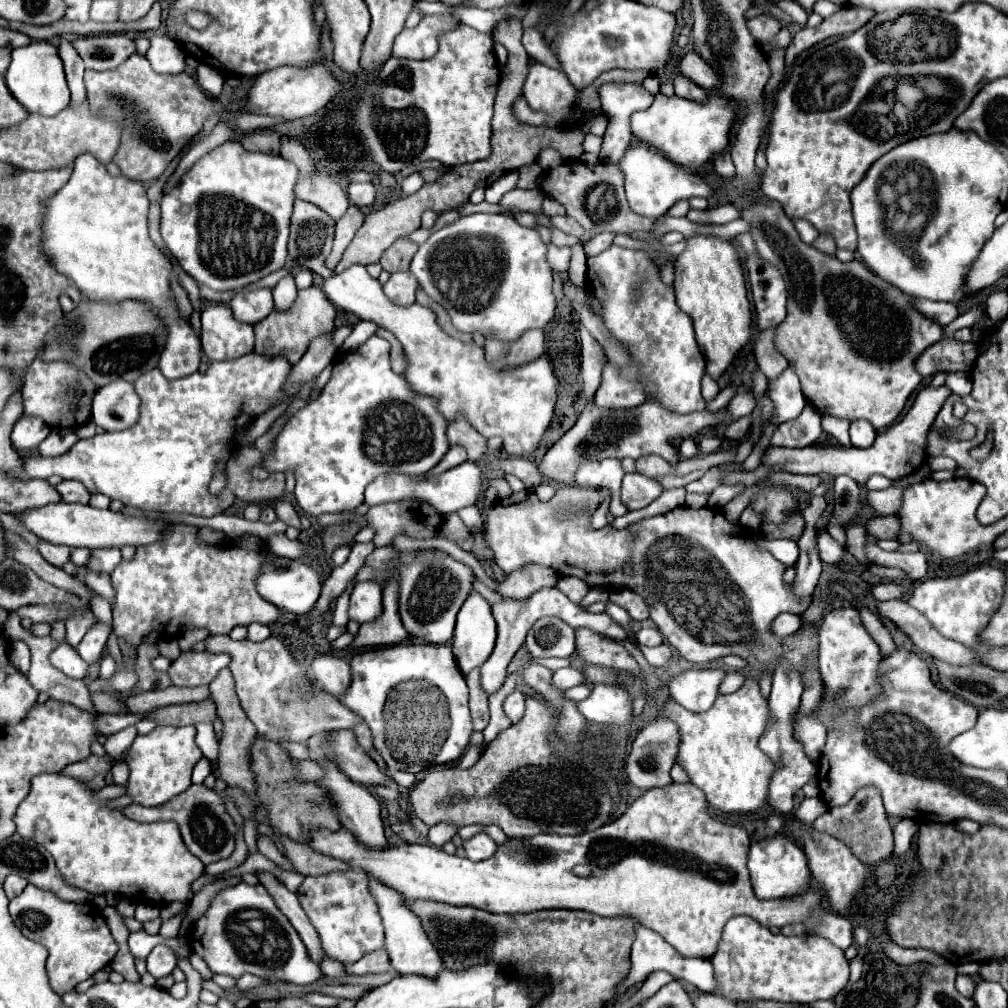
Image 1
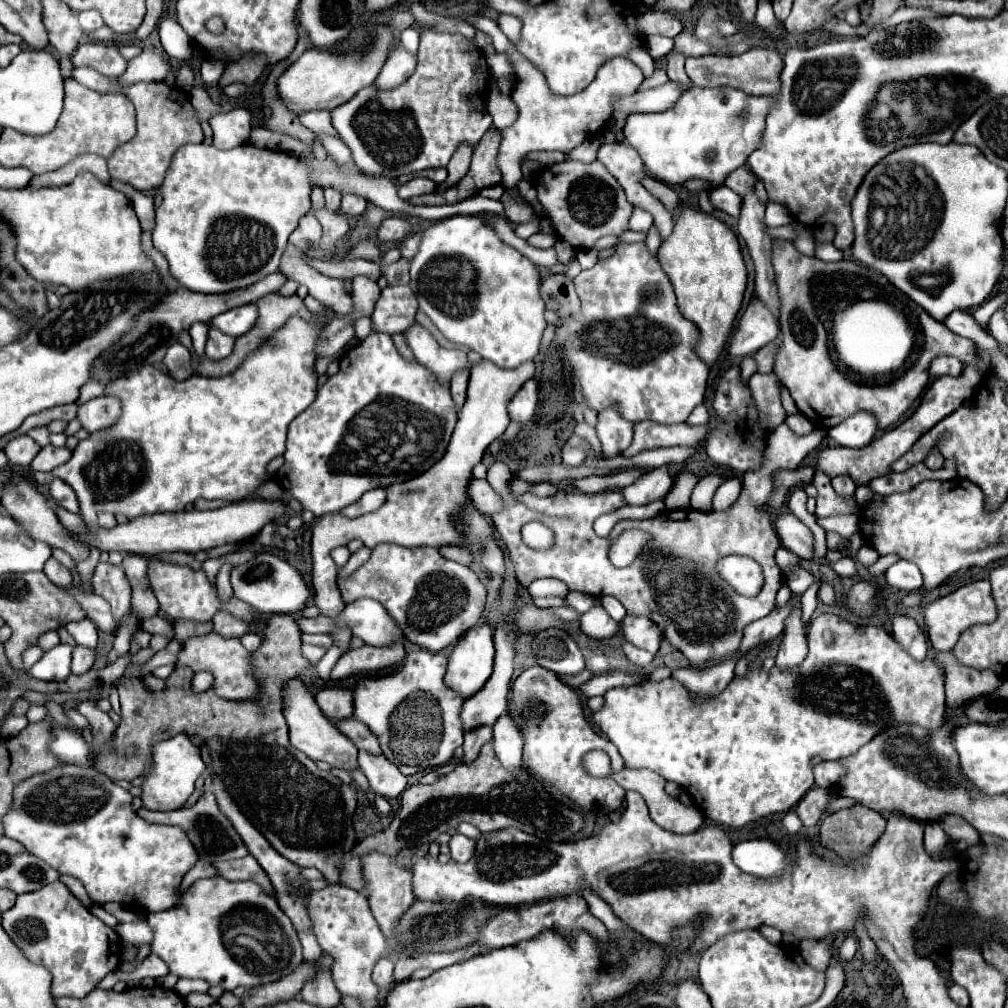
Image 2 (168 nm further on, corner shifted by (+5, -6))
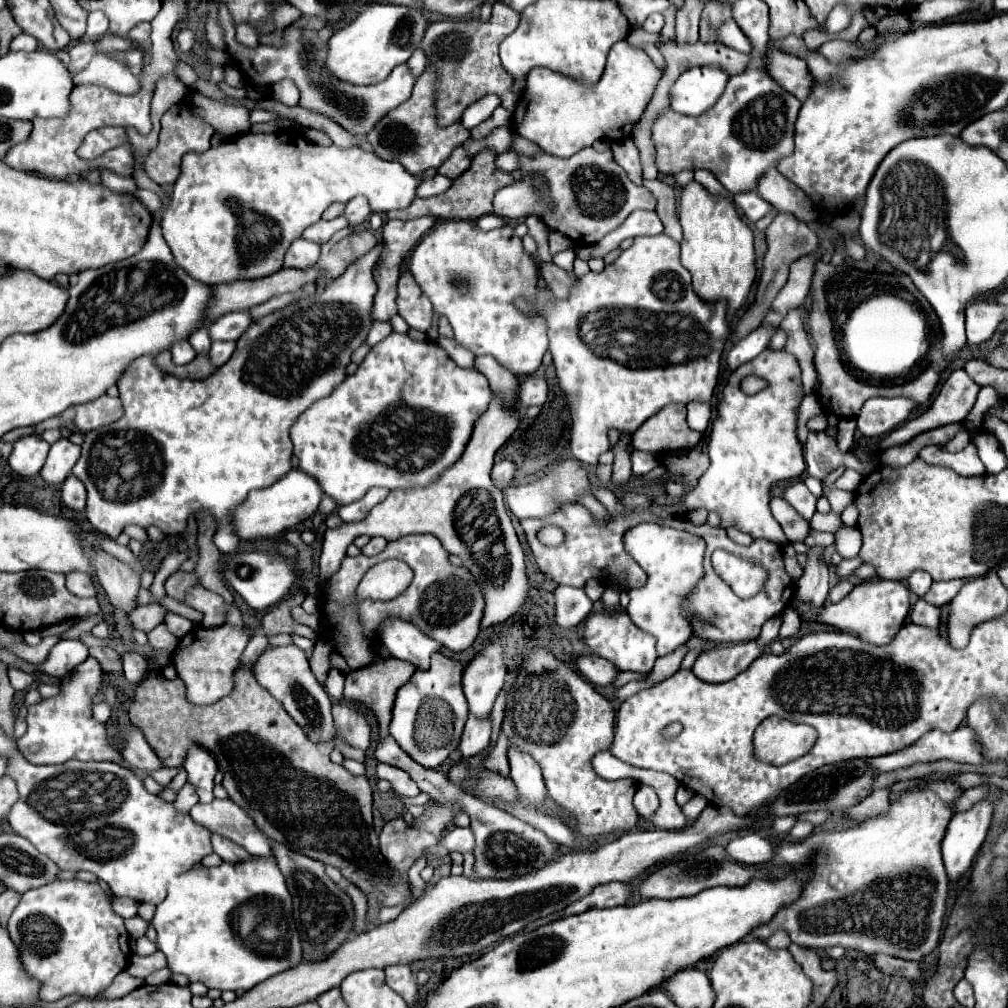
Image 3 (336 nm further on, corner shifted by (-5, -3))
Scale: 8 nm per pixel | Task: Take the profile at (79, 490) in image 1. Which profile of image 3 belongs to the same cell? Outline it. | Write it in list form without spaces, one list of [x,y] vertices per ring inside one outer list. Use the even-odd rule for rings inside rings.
[[[69,475],[65,479],[65,483],[61,487],[61,501],[75,511],[85,509],[85,487],[75,475]]]

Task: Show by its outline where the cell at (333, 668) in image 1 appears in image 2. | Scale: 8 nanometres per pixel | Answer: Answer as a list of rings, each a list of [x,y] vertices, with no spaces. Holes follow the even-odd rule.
[[[329,684],[317,692],[315,700],[327,718],[347,720],[353,716],[353,696],[349,688]]]

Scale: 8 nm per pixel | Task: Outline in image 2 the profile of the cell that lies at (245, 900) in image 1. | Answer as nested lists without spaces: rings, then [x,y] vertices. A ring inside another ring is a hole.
[[[221,876],[197,880],[179,894],[173,908],[147,914],[147,924],[153,930],[151,950],[167,962],[171,974],[177,978],[201,978],[209,986],[221,986],[223,990],[275,982],[303,962],[301,942],[291,920],[281,912],[277,900],[255,882],[229,882]],[[247,924],[265,936],[257,940],[257,946],[253,946],[253,940],[249,940],[251,944],[235,940]]]

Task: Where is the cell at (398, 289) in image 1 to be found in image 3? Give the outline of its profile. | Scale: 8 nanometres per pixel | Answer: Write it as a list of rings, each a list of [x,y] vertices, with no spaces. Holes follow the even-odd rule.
[[[403,273],[397,285],[397,311],[407,321],[411,329],[427,331],[433,321],[433,307],[431,301],[419,291],[417,283],[413,281],[411,273]]]

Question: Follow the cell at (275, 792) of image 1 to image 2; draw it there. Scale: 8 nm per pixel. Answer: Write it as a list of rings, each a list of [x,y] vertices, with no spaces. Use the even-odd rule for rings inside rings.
[[[273,614],[267,620],[263,642],[253,652],[253,672],[259,676],[263,692],[247,702],[221,700],[213,690],[189,690],[193,672],[187,668],[175,668],[165,680],[167,690],[163,692],[133,690],[133,680],[123,680],[117,686],[121,722],[113,738],[119,754],[99,752],[93,768],[111,780],[133,780],[149,772],[151,746],[177,734],[199,736],[211,750],[211,758],[215,754],[213,770],[225,784],[227,794],[269,844],[297,866],[317,868],[329,884],[339,884],[339,862],[357,844],[353,830],[357,792],[331,772],[319,770],[303,752],[293,752],[289,742],[287,722],[281,714],[281,682],[283,678],[301,676],[311,666],[299,652],[299,636],[301,630],[291,614]]]

